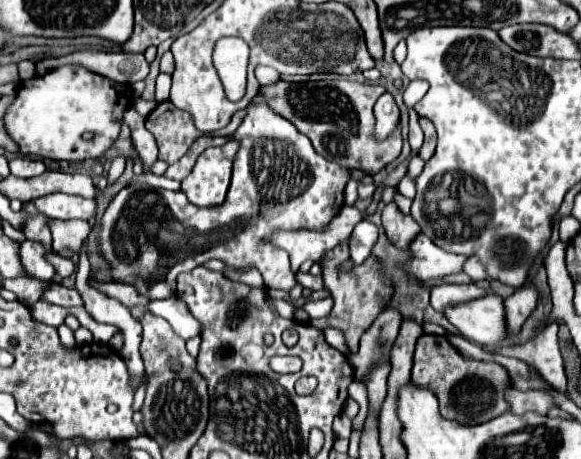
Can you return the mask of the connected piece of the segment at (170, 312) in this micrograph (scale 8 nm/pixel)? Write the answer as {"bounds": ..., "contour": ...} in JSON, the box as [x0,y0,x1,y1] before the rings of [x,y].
{"bounds":[132,296,202,340],"contour":[[[176,296],[164,300],[150,301],[150,306],[146,306],[146,308],[134,308],[132,316],[138,318],[142,314],[142,310],[152,310],[155,315],[166,318],[170,322],[172,330],[178,336],[182,336],[184,340],[190,340],[190,338],[194,338],[202,332],[202,324],[190,314],[188,306]]]}

